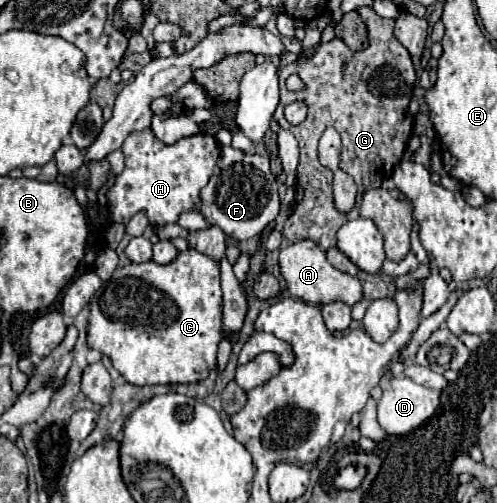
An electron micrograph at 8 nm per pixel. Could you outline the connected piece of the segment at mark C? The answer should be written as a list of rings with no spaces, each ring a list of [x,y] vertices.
[[[188,249],[178,253],[178,257],[168,265],[156,265],[154,261],[146,263],[130,263],[126,267],[118,267],[108,283],[104,283],[90,301],[90,317],[88,317],[88,347],[108,355],[112,359],[114,369],[132,385],[168,385],[168,383],[198,383],[208,377],[210,369],[216,367],[216,345],[222,339],[222,293],[220,293],[220,267],[208,255],[198,253],[196,249]]]

